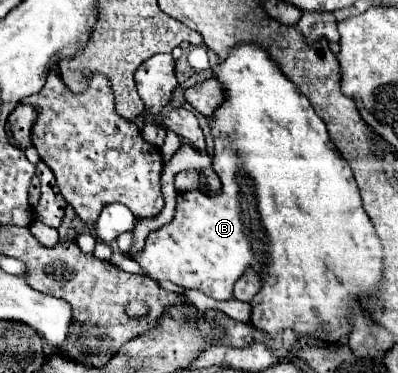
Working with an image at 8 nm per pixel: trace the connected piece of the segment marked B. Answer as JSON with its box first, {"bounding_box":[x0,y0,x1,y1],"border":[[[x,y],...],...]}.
{"bounding_box":[136,45,382,345],"border":[[[238,45],[232,49],[230,57],[226,61],[220,61],[214,67],[216,79],[222,81],[222,85],[226,87],[226,101],[222,103],[222,107],[214,113],[212,117],[212,135],[214,135],[214,171],[220,177],[220,191],[216,195],[210,193],[200,193],[198,189],[190,189],[190,191],[182,191],[176,197],[176,213],[174,219],[170,223],[166,223],[160,229],[154,229],[148,237],[146,237],[146,249],[142,251],[142,255],[136,259],[152,279],[158,277],[158,281],[172,281],[176,285],[182,287],[196,287],[200,291],[204,291],[206,295],[218,301],[228,301],[233,298],[234,283],[240,279],[240,275],[244,275],[244,271],[250,267],[254,269],[260,279],[262,279],[262,287],[260,291],[254,295],[254,299],[250,301],[252,305],[252,323],[258,329],[264,329],[268,333],[278,333],[284,329],[292,329],[298,337],[318,337],[322,343],[326,345],[338,345],[338,343],[346,343],[348,335],[352,331],[350,325],[350,311],[352,305],[368,305],[376,299],[376,295],[382,293],[382,275],[380,275],[380,243],[376,239],[376,231],[372,221],[368,219],[364,207],[362,207],[362,199],[358,193],[358,185],[354,181],[352,169],[350,165],[338,155],[338,151],[334,151],[334,143],[328,137],[326,125],[324,121],[314,113],[310,101],[298,91],[298,87],[294,87],[294,83],[290,83],[290,79],[286,79],[280,71],[280,67],[266,55],[266,49],[258,47],[258,45]]]}

